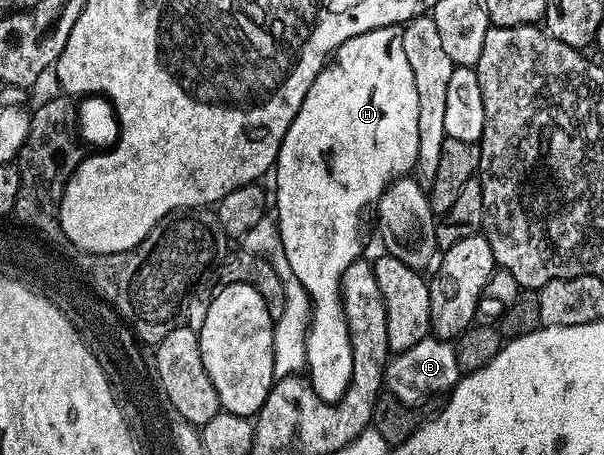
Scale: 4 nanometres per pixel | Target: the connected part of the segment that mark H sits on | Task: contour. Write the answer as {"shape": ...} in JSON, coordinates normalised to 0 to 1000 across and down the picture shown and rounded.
{"shape":[[[661,59],[621,62],[611,70],[601,70],[583,79],[566,103],[558,105],[553,121],[531,147],[526,171],[507,198],[507,215],[487,259],[480,268],[477,290],[464,314],[464,341],[457,345],[454,380],[457,378],[457,404],[464,411],[464,433],[457,440],[454,473],[464,495],[464,521],[467,541],[474,549],[474,571],[480,576],[480,589],[487,593],[487,607],[500,620],[517,662],[517,708],[510,716],[510,749],[507,752],[507,822],[517,853],[530,875],[543,888],[556,888],[573,866],[579,848],[579,831],[586,813],[586,787],[583,785],[583,754],[576,732],[576,710],[570,688],[570,668],[563,659],[563,613],[579,585],[579,576],[598,569],[596,554],[596,481],[603,464],[624,451],[631,426],[642,407],[661,393],[674,389],[687,371],[692,347],[692,196],[685,189],[685,160],[679,154],[679,134],[672,130],[672,108],[666,101],[666,68]]]}

